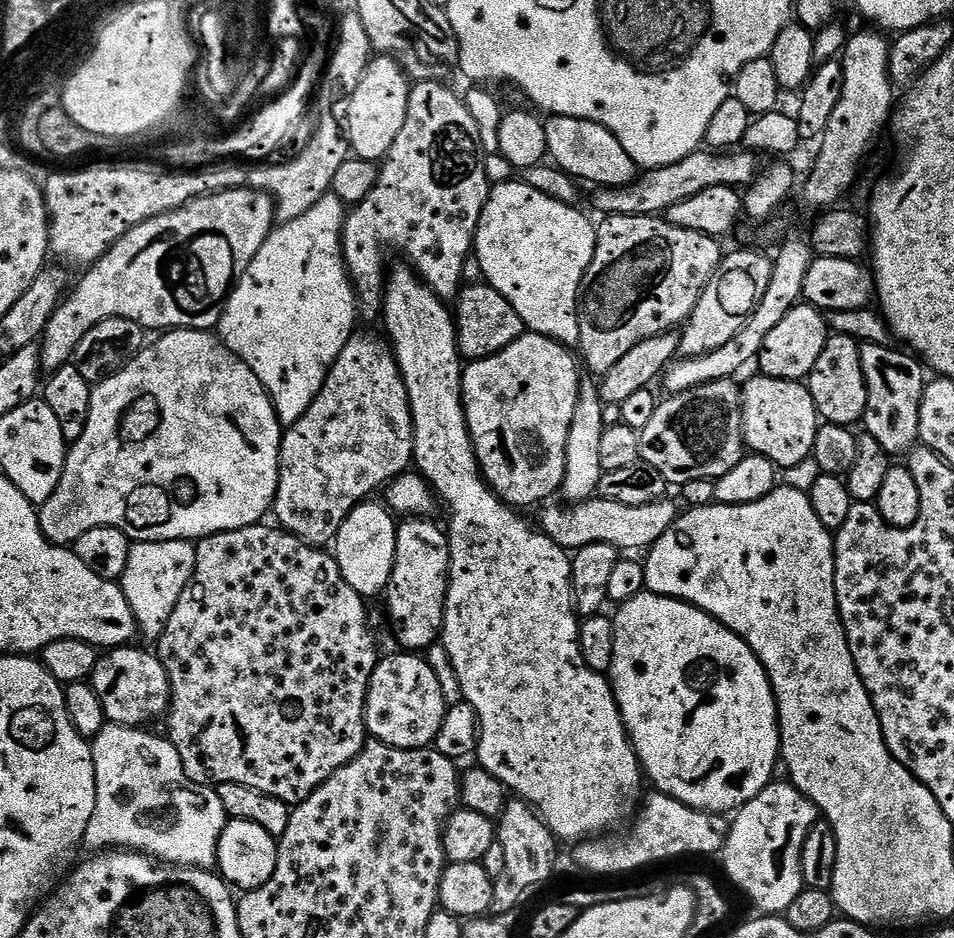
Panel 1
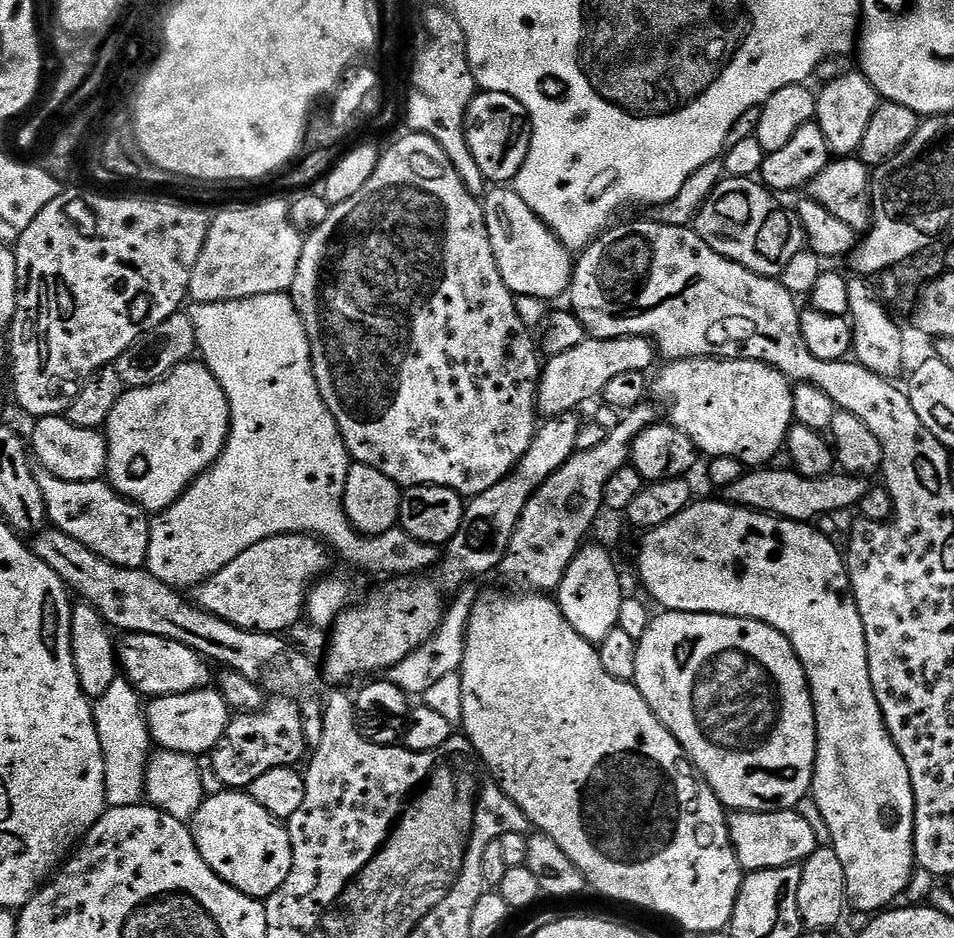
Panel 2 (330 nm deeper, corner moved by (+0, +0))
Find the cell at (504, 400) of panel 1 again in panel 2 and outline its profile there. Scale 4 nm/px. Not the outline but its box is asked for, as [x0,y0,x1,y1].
[536,336,658,418]

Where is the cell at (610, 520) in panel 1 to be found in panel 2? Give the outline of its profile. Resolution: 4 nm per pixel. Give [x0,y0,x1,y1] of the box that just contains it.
[722,466,870,522]

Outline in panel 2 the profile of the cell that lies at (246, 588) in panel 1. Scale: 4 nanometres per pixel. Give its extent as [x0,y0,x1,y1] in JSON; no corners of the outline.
[210,694,309,790]

